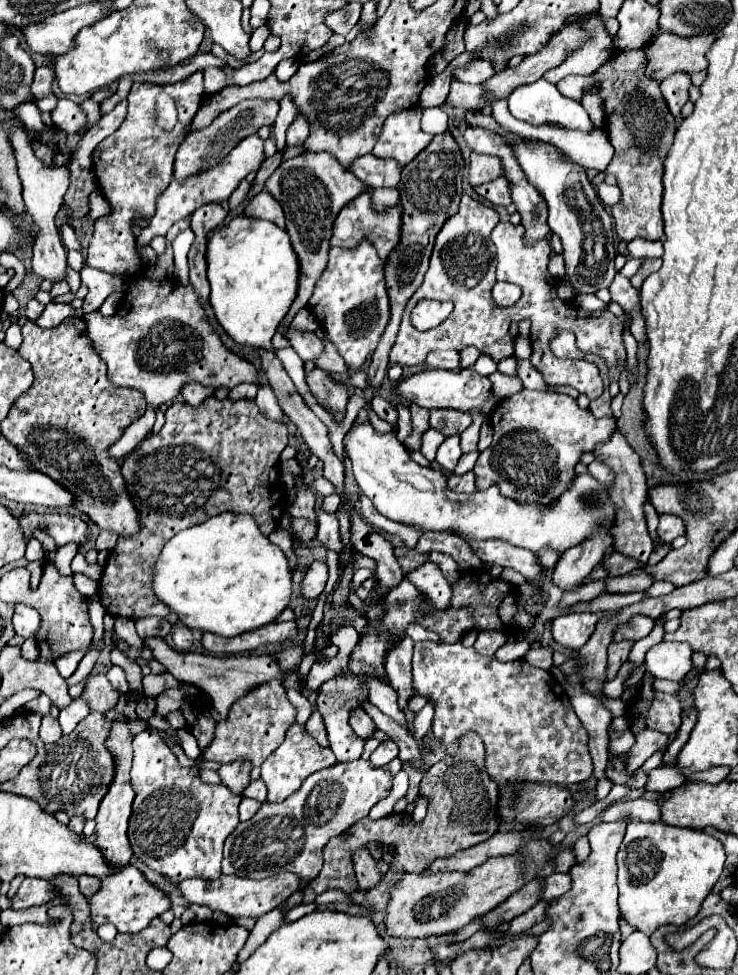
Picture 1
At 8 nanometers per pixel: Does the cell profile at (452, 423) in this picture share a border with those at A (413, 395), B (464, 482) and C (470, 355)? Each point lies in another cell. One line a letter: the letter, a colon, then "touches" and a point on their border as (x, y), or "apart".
A: touches (450, 408)
B: apart
C: apart

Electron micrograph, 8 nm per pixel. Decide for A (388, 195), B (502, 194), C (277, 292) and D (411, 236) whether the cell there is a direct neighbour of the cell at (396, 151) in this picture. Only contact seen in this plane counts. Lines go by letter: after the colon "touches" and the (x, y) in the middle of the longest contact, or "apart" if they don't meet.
A: apart
B: apart
C: apart
D: touches (420, 152)

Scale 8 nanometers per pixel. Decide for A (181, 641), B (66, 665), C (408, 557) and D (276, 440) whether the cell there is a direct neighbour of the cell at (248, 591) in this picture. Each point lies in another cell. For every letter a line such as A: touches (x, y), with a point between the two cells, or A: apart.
A: touches (186, 625)
B: apart
C: apart
D: touches (182, 530)

